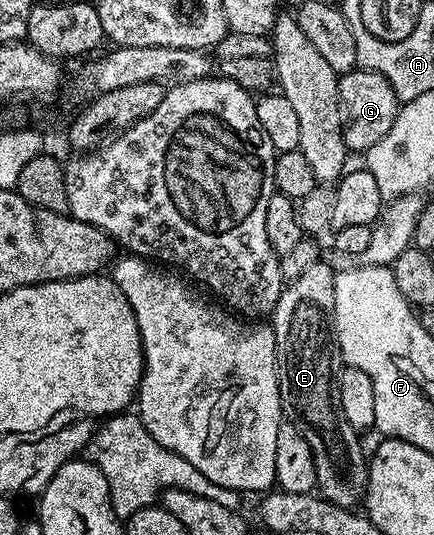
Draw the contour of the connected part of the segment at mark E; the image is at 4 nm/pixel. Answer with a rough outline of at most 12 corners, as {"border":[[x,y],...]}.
{"border":[[335,268],[283,286],[272,312],[285,422],[316,491],[366,498],[368,459],[340,409]]}

